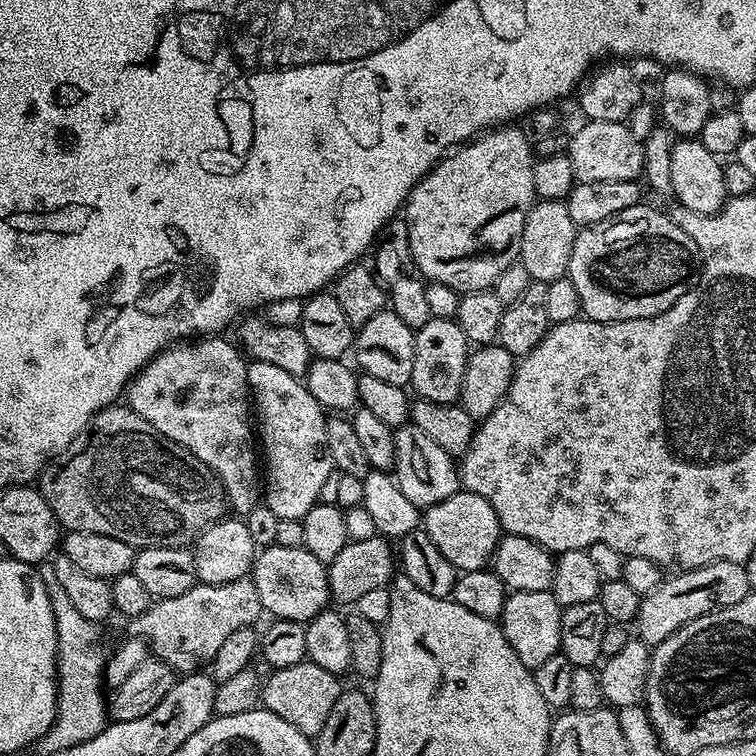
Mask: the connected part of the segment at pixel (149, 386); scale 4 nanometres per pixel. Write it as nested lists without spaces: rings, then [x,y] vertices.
[[[209,334],[195,342],[177,342],[159,352],[128,383],[126,404],[142,414],[142,418],[146,418],[154,430],[178,442],[190,450],[190,454],[206,462],[206,466],[210,466],[210,470],[224,483],[229,509],[236,514],[246,514],[262,504],[262,472],[256,469],[258,440],[254,435],[254,408],[248,390],[248,364],[230,341],[220,339],[224,338]]]

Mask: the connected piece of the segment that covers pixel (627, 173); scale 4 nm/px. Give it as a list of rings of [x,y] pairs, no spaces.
[[[584,122],[573,134],[566,155],[579,182],[639,181],[644,171],[644,145],[624,122]]]

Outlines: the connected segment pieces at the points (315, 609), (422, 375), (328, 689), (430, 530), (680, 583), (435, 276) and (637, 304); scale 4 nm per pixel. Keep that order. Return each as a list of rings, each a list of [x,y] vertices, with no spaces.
[[[274,543],[263,549],[252,566],[250,578],[258,590],[260,607],[267,615],[269,612],[269,617],[307,622],[329,607],[328,569],[303,546],[291,548]]]
[[[433,318],[426,326],[415,329],[414,374],[411,391],[421,400],[454,404],[460,399],[462,378],[466,374],[466,362],[470,355],[470,345],[466,334],[456,324],[455,319],[438,320]]]
[[[305,658],[302,662],[298,662],[294,666],[286,666],[278,668],[267,673],[268,681],[262,684],[262,704],[268,711],[278,714],[278,718],[282,718],[282,722],[290,722],[290,726],[294,726],[294,730],[302,733],[303,736],[315,738],[322,730],[322,726],[326,723],[326,718],[330,715],[330,710],[339,700],[342,691],[340,685],[341,677],[330,670],[322,670],[322,666],[314,666]]]
[[[467,490],[455,492],[450,498],[423,509],[422,530],[430,542],[442,550],[446,562],[453,564],[460,572],[488,568],[492,557],[496,555],[496,547],[502,535],[494,506],[490,506],[486,498]]]
[[[719,560],[701,568],[689,568],[677,571],[669,578],[661,579],[660,584],[643,597],[640,609],[636,614],[634,628],[638,631],[639,639],[649,646],[666,642],[670,634],[674,634],[682,626],[694,622],[719,608],[734,606],[734,602],[742,602],[750,591],[750,578],[747,567],[743,564]]]
[[[497,126],[457,147],[412,187],[406,201],[408,256],[425,281],[450,286],[461,294],[483,292],[517,259],[526,214],[537,199],[532,144],[520,126]]]
[[[644,207],[622,210],[606,222],[591,224],[588,228],[577,231],[567,277],[574,282],[574,290],[578,290],[581,313],[589,320],[609,324],[657,316],[670,310],[670,306],[674,306],[674,302],[678,302],[682,294],[690,291],[698,279],[700,251],[694,238],[690,238],[686,230],[678,227],[671,215],[664,213],[663,216],[656,208]]]

